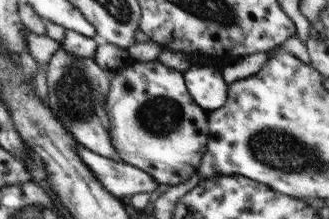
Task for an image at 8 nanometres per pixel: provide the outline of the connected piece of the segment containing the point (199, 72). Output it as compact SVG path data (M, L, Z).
M195 65L184 72L184 81L193 100L209 113L221 108L228 97L228 84L221 71L209 65Z

